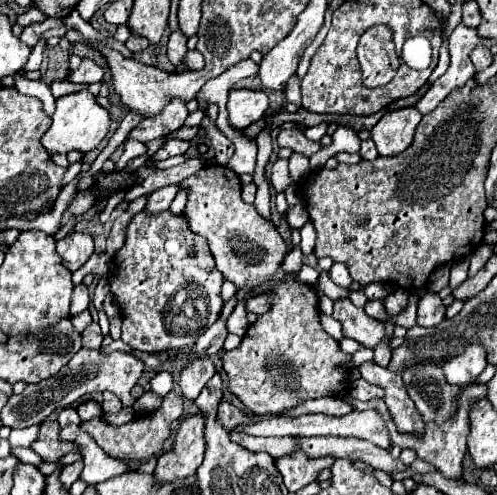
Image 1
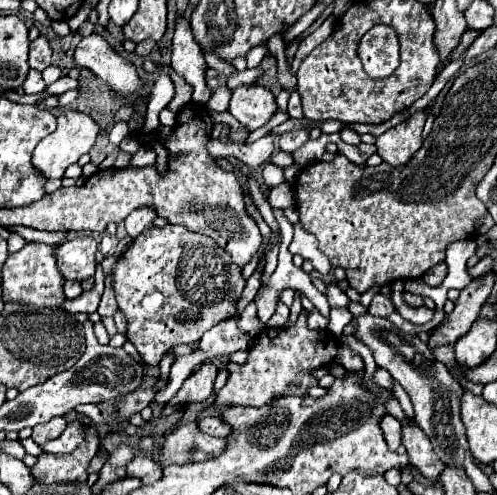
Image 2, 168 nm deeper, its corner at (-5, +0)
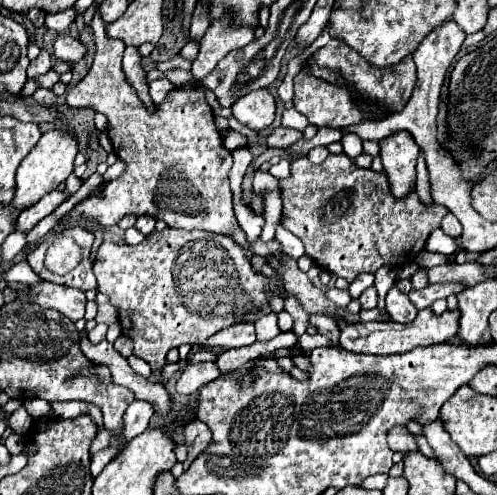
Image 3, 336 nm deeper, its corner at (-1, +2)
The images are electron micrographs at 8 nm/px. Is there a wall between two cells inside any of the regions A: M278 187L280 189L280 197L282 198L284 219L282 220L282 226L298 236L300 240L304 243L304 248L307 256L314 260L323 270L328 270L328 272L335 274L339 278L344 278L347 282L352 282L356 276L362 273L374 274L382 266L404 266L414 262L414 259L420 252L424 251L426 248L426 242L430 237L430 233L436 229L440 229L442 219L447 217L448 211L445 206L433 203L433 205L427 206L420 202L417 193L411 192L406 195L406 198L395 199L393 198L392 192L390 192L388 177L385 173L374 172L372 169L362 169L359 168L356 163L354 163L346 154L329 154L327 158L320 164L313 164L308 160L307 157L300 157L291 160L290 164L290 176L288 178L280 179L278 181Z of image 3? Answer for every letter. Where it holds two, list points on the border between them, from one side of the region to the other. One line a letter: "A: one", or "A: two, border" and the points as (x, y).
A: one

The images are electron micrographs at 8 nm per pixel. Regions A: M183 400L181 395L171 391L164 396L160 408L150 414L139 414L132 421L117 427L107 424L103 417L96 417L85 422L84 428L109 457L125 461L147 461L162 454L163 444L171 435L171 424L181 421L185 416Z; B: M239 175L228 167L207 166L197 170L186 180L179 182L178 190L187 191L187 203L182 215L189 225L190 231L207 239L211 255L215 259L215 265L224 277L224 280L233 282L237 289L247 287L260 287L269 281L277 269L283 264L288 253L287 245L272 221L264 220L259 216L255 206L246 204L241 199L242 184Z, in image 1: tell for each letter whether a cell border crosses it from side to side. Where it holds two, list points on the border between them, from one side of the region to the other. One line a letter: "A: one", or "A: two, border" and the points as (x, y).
A: one
B: one

